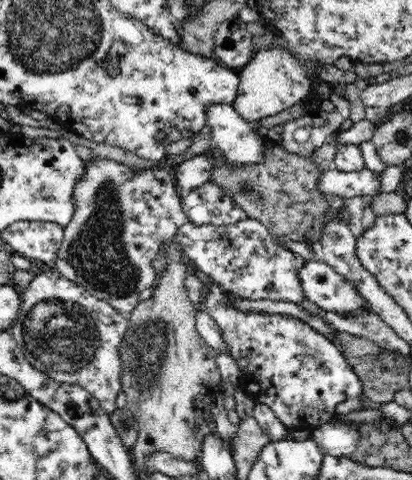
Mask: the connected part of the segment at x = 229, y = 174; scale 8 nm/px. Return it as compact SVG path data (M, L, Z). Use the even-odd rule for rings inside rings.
M263 143L261 152L263 160L257 162L257 164L230 166L225 152L222 152L218 146L212 144L202 153L203 157L211 159L211 163L213 163L210 169L209 181L213 182L214 186L221 187L221 190L225 191L225 194L229 195L229 198L237 203L237 206L241 207L245 214L262 222L269 229L273 238L285 239L290 242L307 238L311 242L311 240L319 240L321 228L323 228L325 222L329 224L333 220L338 220L338 222L349 224L351 213L339 212L339 214L331 214L331 212L327 212L329 204L325 200L325 193L319 189L319 182L321 182L324 170L317 165L317 162L313 162L312 158L301 156L299 153L289 152L282 144L267 145Z

